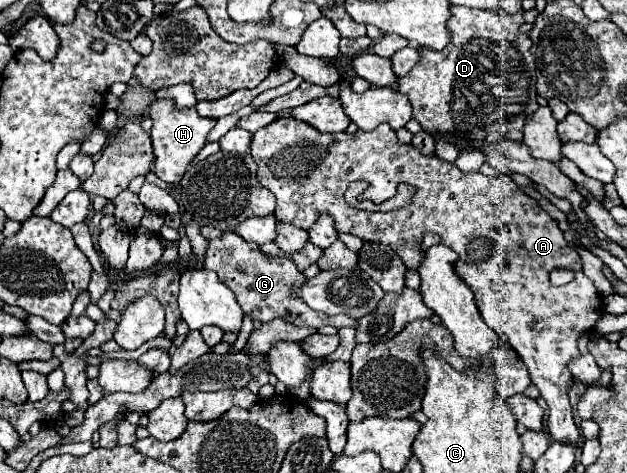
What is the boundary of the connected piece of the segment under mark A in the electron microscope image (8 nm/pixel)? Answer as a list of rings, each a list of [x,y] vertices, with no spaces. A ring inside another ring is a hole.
[[[284,115],[252,135],[250,155],[258,165],[258,181],[276,197],[274,215],[278,221],[308,229],[310,225],[314,225],[318,213],[330,213],[340,233],[352,233],[362,241],[378,241],[390,245],[392,251],[396,251],[410,269],[418,269],[418,265],[424,261],[424,253],[420,251],[422,235],[426,231],[440,235],[442,243],[458,253],[456,273],[474,291],[476,307],[480,309],[484,323],[500,337],[506,337],[530,369],[532,383],[540,389],[540,397],[544,397],[550,407],[548,431],[552,441],[578,447],[580,431],[574,423],[572,407],[566,395],[570,387],[570,371],[566,369],[566,363],[578,357],[578,337],[590,331],[598,321],[602,313],[602,297],[596,291],[594,283],[582,273],[582,259],[578,251],[564,241],[564,235],[558,229],[556,221],[532,197],[524,195],[510,177],[484,177],[482,173],[464,173],[454,163],[448,163],[436,155],[422,155],[414,145],[402,145],[396,139],[394,129],[386,123],[378,125],[372,131],[358,129],[354,135],[320,133],[312,125]],[[358,179],[368,181],[374,191],[386,195],[380,199],[388,199],[390,195],[394,195],[398,183],[414,185],[416,193],[412,197],[412,203],[406,207],[392,209],[388,213],[368,213],[348,207],[348,203],[344,201],[346,187]],[[558,267],[572,269],[576,273],[574,281],[564,287],[552,287],[548,275]]]

